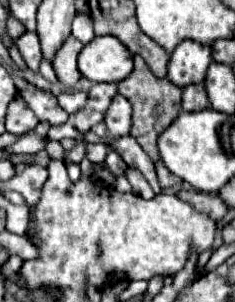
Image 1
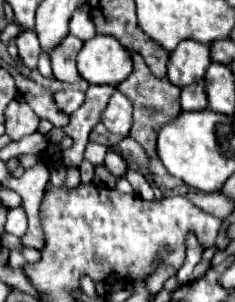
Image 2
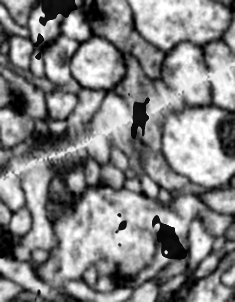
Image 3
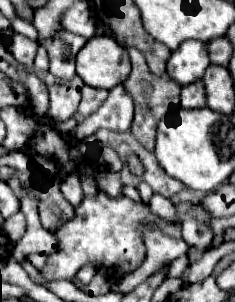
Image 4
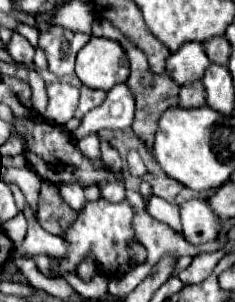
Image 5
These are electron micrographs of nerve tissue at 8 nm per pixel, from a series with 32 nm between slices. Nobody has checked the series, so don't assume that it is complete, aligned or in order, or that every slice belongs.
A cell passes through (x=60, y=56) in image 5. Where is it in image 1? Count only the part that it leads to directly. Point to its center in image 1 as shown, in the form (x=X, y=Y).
(x=65, y=65)

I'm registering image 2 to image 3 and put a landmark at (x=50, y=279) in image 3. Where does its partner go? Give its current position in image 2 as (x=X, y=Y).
(x=45, y=282)

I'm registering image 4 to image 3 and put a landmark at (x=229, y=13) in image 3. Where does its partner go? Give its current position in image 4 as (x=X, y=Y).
(x=234, y=10)

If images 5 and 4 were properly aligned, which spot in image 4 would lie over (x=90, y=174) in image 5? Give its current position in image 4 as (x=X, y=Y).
(x=90, y=174)

